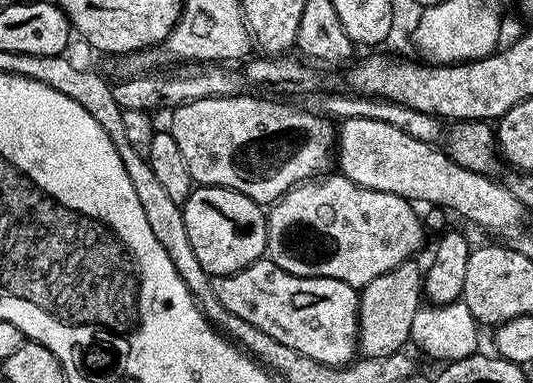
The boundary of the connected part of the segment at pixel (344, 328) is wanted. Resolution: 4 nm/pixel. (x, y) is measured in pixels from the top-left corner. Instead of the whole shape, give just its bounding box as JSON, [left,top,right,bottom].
[214,259,360,365]

